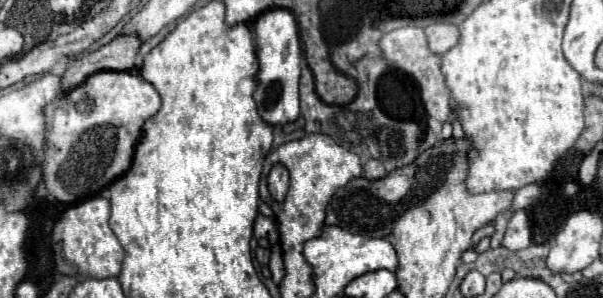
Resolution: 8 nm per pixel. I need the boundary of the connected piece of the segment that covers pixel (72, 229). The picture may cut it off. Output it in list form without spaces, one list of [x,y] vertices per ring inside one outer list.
[[[93,197],[87,199],[83,203],[77,203],[73,207],[69,207],[61,219],[55,223],[53,229],[53,251],[55,251],[55,269],[59,273],[67,273],[67,275],[77,275],[81,273],[81,277],[93,277],[93,279],[105,279],[105,277],[117,277],[121,271],[121,263],[123,263],[123,247],[119,243],[119,239],[115,237],[115,233],[109,227],[109,201],[105,197]]]

